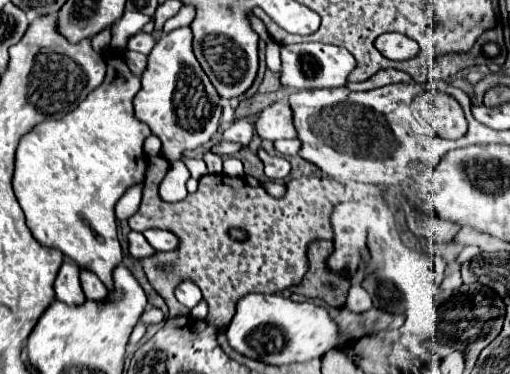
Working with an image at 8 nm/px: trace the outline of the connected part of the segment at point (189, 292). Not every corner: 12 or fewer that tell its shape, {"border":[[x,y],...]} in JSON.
{"border":[[190,281],[180,283],[174,293],[184,307],[196,307],[200,291]]}

